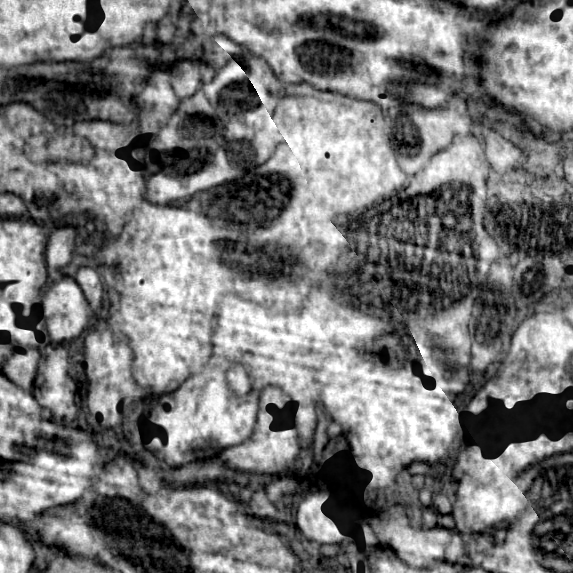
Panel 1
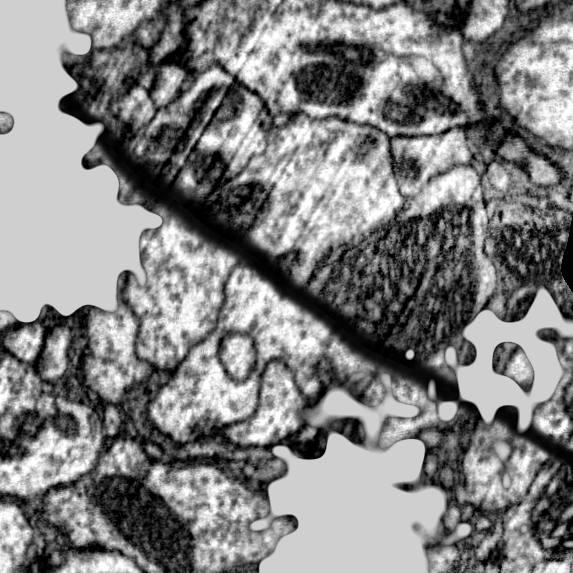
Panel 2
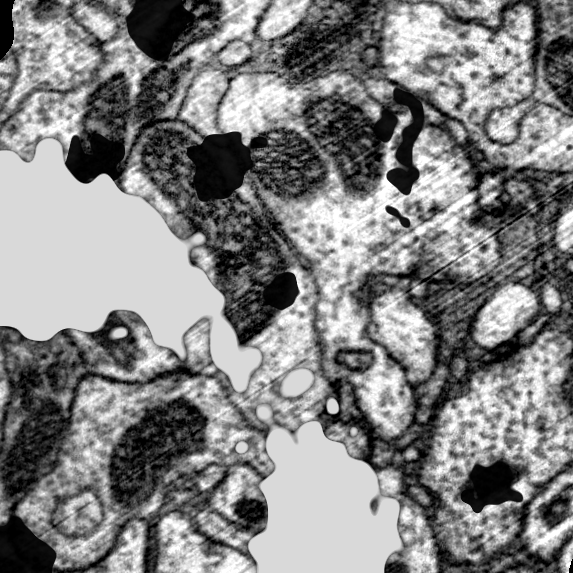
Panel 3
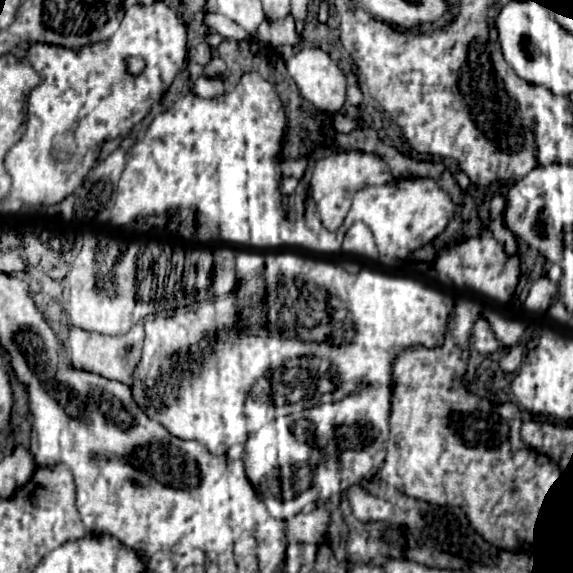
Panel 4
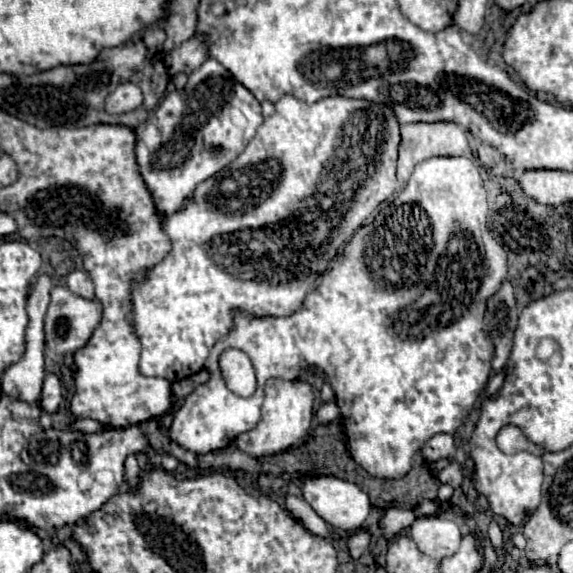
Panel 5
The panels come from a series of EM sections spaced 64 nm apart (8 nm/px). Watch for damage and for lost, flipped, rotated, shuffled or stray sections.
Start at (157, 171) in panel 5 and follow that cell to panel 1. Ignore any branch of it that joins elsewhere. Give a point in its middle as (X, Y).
(230, 128)

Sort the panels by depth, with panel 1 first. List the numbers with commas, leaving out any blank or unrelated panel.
1, 2, 4, 5, 3

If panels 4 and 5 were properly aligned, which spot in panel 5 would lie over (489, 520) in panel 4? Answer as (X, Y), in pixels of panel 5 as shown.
(10, 131)

